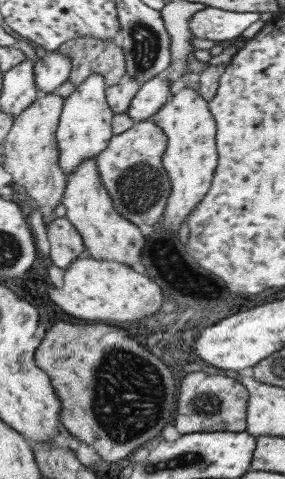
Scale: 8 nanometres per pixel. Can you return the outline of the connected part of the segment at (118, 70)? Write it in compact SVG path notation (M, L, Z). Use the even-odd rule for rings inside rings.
M76 36L72 41L66 41L56 51L66 54L70 58L68 80L75 86L84 81L91 73L98 73L104 78L104 83L108 87L114 85L126 73L122 48L115 45L112 39L110 41L99 41L94 36Z

